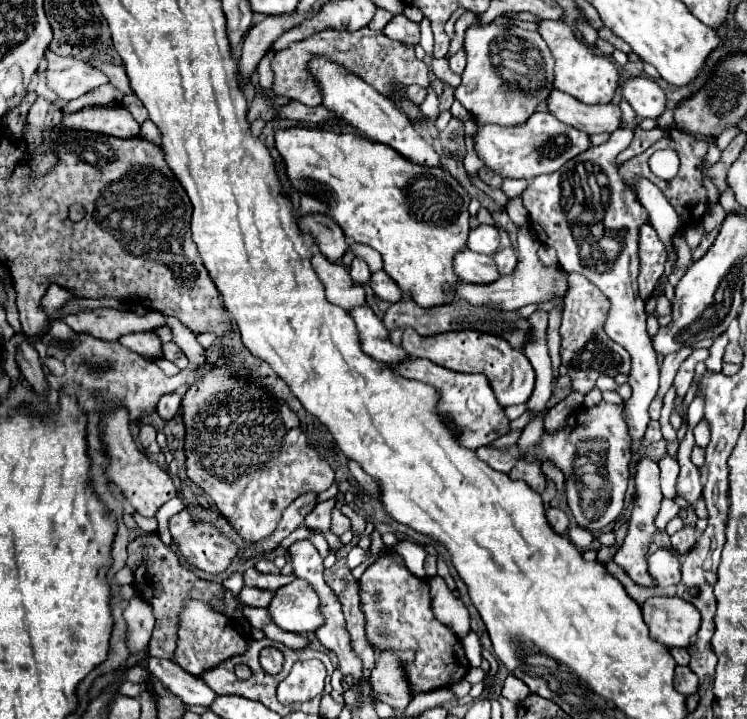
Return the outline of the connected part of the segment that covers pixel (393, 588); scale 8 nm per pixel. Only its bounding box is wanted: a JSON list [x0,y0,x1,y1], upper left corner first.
[360,554,470,694]

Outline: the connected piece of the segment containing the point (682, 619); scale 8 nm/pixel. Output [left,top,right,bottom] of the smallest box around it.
[642,598,700,648]

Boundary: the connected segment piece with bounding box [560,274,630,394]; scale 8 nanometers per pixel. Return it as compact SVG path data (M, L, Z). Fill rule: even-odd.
M570 274L570 290L564 298L564 314L562 314L562 364L568 368L572 378L572 386L586 394L598 376L616 376L616 374L630 374L630 356L626 350L606 338L602 332L602 322L608 314L610 300L582 274Z

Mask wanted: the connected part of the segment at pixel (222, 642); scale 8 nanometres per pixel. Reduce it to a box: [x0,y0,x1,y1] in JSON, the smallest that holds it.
[172,602,252,678]

